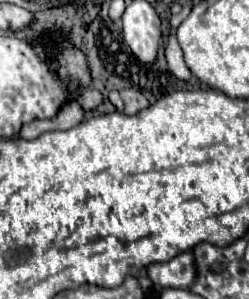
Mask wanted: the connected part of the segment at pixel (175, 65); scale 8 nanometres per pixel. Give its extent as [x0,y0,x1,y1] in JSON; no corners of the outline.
[166,36,192,80]

